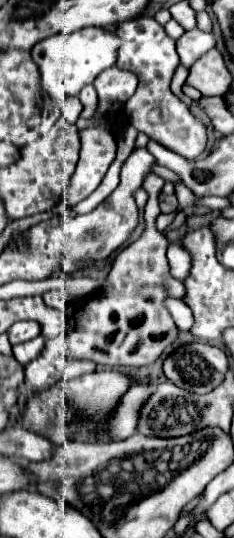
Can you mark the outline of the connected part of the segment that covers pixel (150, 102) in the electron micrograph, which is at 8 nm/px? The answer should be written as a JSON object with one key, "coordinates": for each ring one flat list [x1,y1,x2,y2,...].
{"coordinates":[[140,16,134,20,120,22,112,32,120,40,118,66,134,72,139,80,136,92,124,107,130,124,138,132,144,132,148,138,184,156,186,160,198,158,206,148,206,128,188,110,188,106,170,90,170,78,174,74,176,64,180,62,176,52,176,40,172,40,166,34,164,26,150,16]]}

